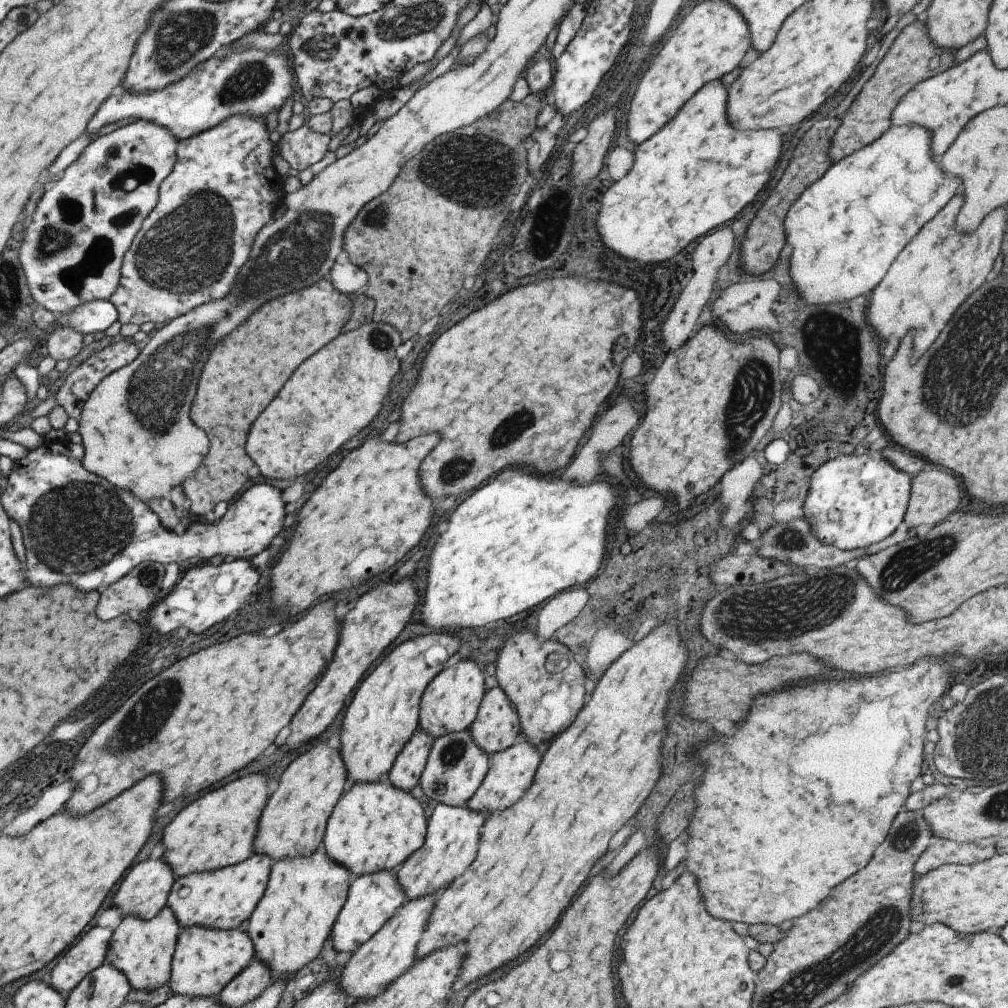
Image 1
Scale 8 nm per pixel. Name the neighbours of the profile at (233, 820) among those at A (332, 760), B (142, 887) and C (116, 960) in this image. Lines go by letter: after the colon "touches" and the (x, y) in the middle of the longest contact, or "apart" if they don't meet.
A: touches (257, 821)
B: touches (168, 866)
C: apart

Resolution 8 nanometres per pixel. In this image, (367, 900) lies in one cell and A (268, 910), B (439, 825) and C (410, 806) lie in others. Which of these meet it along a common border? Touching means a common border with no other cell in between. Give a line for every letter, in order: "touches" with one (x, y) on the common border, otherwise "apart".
A: touches (341, 906)
B: touches (399, 886)
C: touches (373, 872)

